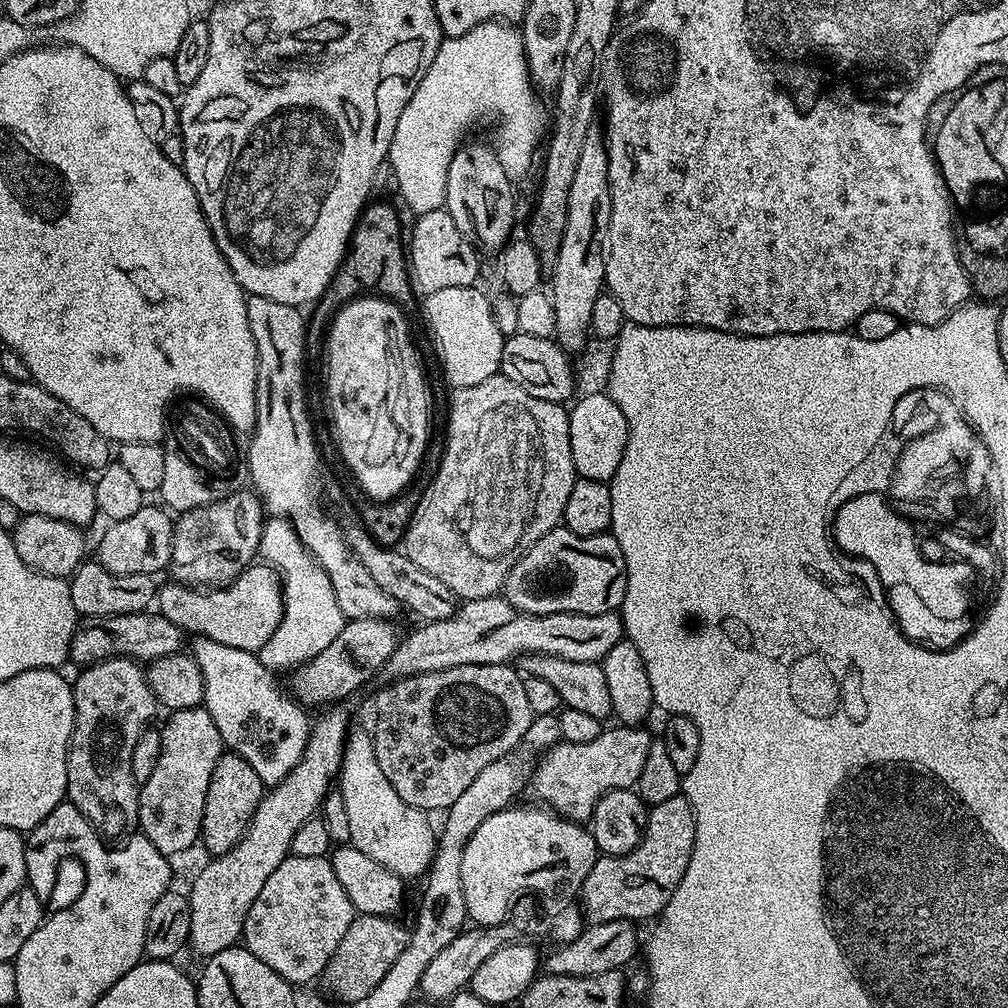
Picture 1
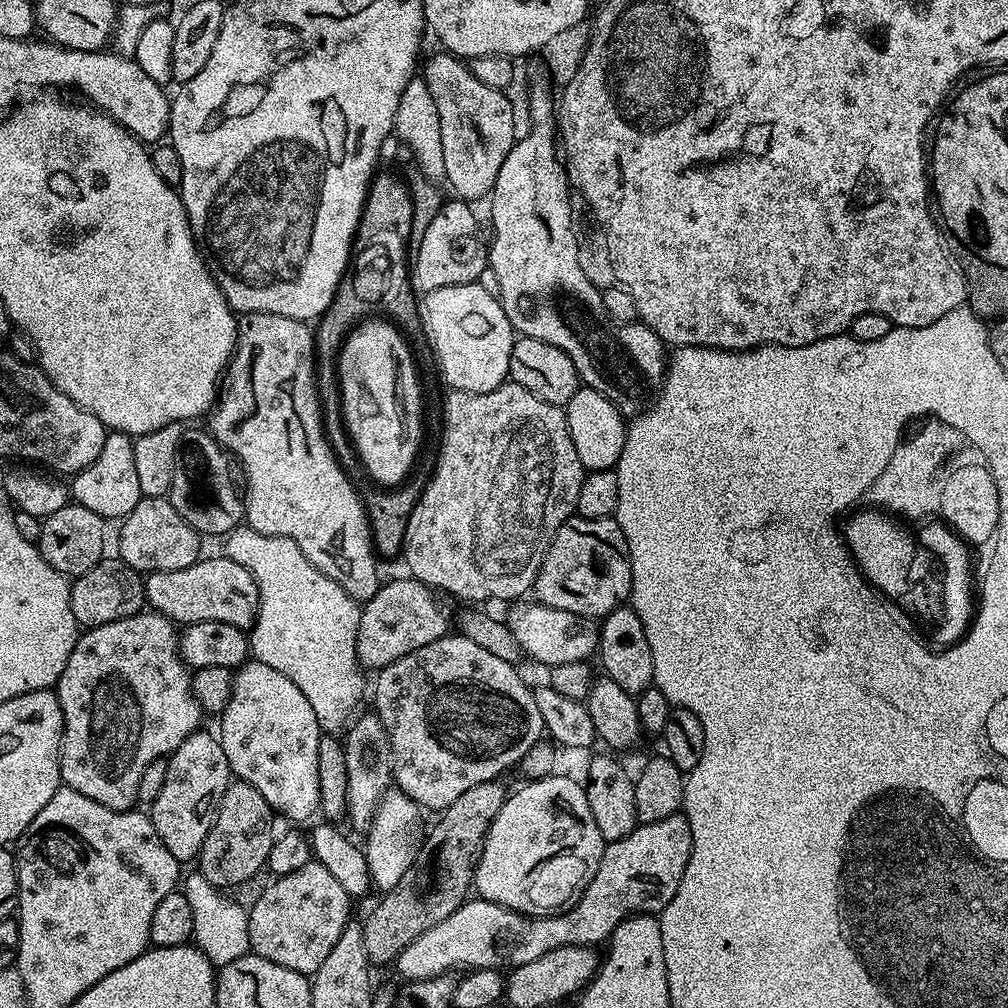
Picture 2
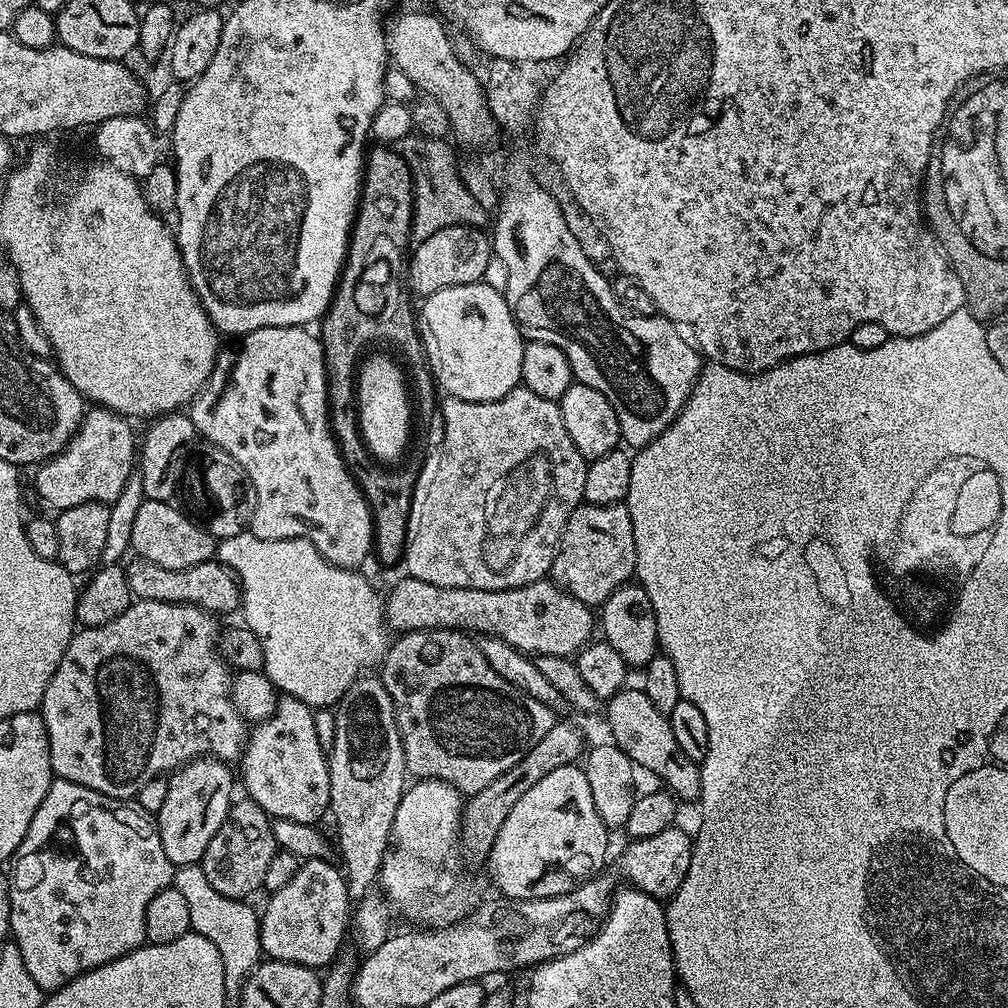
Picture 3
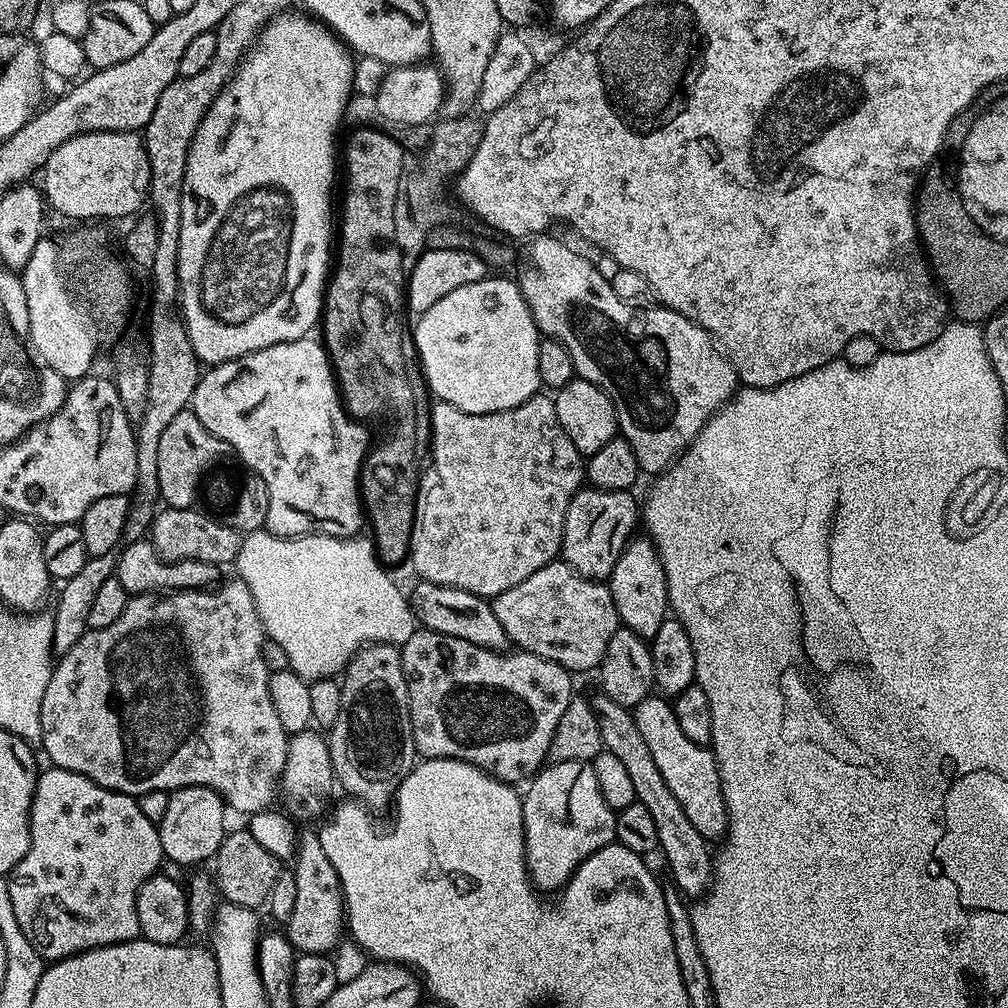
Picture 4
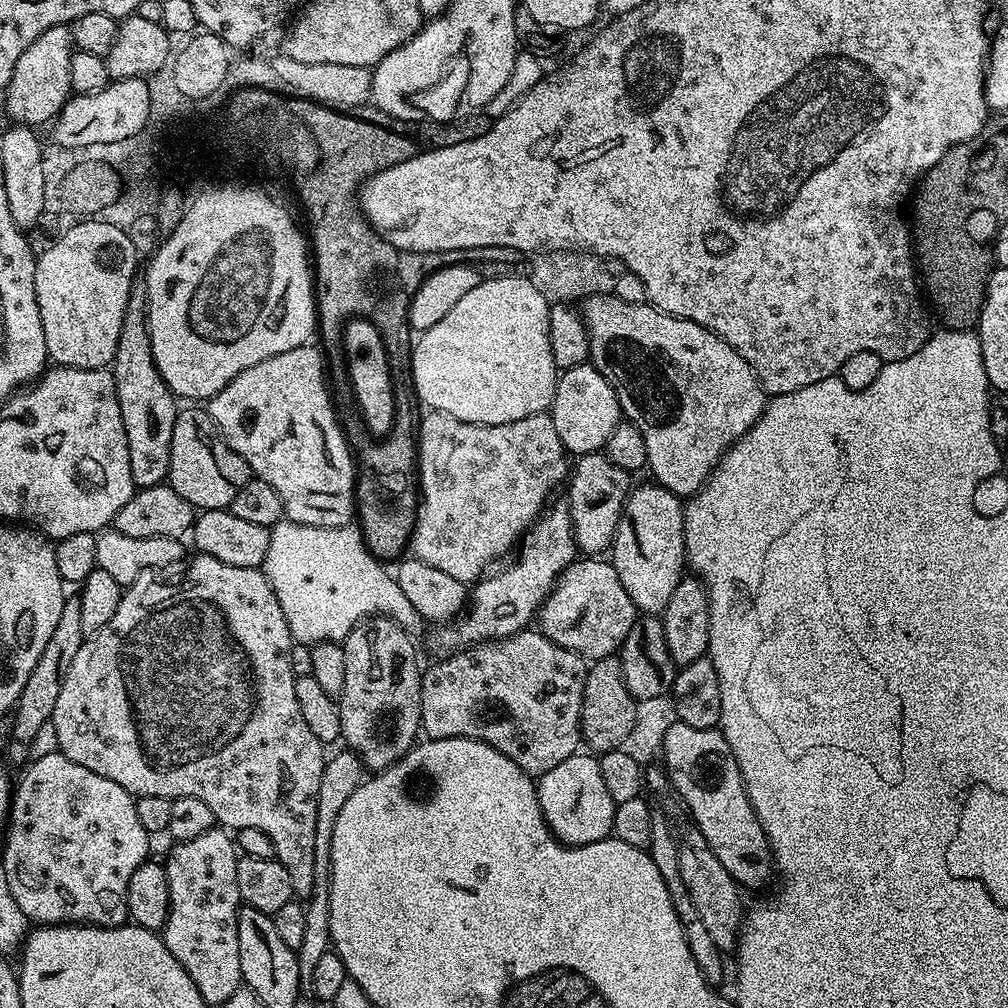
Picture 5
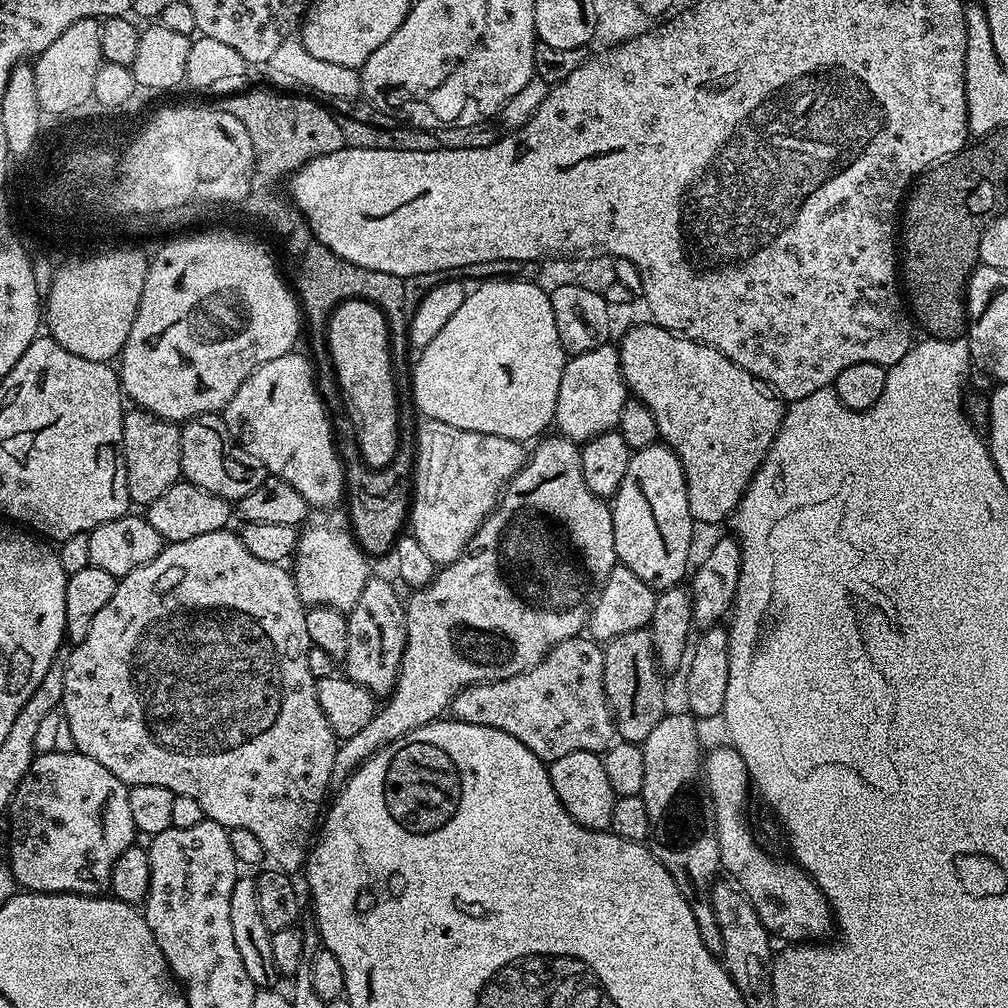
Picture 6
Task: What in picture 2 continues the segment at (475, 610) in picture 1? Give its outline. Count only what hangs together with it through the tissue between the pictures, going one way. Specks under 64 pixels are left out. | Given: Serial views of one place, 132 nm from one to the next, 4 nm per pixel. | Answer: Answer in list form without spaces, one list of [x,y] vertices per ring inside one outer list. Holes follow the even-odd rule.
[[[516,602],[511,605],[512,608],[506,615],[506,623],[510,634],[514,638],[514,642],[518,642],[521,653],[525,657],[528,656],[532,660],[537,660],[543,666],[551,666],[553,664],[561,664],[562,662],[578,662],[579,660],[587,661],[588,655],[595,653],[600,647],[600,630],[597,621],[590,616],[579,616],[573,612],[566,610],[558,610],[551,608],[539,602],[531,602],[532,604],[520,604],[524,602]]]

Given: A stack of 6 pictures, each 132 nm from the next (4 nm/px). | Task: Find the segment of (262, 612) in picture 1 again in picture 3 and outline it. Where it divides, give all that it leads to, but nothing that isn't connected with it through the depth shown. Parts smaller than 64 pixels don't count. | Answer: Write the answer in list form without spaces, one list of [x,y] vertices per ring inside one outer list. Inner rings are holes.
[[[133,559],[132,565],[127,565],[130,590],[136,600],[150,602],[174,602],[175,604],[193,604],[205,608],[210,613],[232,612],[241,607],[242,589],[235,572],[226,564],[215,559],[202,562],[198,566],[190,566],[186,570],[166,570],[166,566],[154,566],[149,560]]]

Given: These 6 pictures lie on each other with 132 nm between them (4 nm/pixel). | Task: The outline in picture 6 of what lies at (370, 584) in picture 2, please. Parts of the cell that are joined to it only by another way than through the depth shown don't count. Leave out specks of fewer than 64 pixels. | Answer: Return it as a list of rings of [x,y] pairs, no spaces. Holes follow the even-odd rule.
[[[293,350],[258,366],[238,386],[222,410],[237,444],[262,462],[268,476],[290,482],[313,508],[332,508],[346,496],[346,473],[337,445],[332,445],[332,424],[316,388],[314,364]]]

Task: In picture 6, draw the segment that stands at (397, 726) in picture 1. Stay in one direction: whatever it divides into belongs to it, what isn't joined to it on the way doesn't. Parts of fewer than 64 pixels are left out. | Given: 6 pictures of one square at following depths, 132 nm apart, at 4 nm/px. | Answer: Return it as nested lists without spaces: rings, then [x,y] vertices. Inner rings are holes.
[[[587,634],[571,636],[553,646],[533,668],[514,674],[505,680],[492,680],[488,684],[471,684],[463,688],[450,705],[453,720],[470,722],[474,726],[490,726],[518,738],[526,750],[530,750],[539,760],[551,762],[566,758],[571,752],[594,752],[603,754],[617,739],[616,721],[604,693],[602,682],[602,662],[604,649]]]

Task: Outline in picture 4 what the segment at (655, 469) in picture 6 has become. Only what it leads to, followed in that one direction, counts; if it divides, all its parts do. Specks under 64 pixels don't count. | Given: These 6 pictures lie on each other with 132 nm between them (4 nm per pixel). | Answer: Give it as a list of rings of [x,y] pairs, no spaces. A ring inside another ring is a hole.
[[[647,538],[629,540],[606,583],[614,598],[614,606],[618,610],[618,618],[623,627],[634,630],[634,634],[645,638],[658,634],[658,626],[662,626],[662,622],[669,619],[670,609],[666,574],[660,555],[656,553],[651,540]]]

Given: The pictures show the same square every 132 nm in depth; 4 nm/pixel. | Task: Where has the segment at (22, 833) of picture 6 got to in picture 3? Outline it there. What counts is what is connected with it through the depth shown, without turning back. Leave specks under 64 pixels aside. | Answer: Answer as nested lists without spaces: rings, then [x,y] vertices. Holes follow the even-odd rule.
[[[53,779],[42,806],[30,818],[26,838],[10,871],[10,936],[20,948],[30,978],[42,990],[55,990],[75,976],[130,954],[146,941],[146,908],[174,880],[174,865],[162,850],[153,813],[126,800],[98,794],[78,782]]]

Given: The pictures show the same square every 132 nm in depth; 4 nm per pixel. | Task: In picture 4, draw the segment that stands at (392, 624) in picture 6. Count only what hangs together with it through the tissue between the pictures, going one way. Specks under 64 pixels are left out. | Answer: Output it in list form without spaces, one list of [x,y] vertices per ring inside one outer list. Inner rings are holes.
[[[395,644],[361,648],[342,673],[340,693],[342,710],[326,736],[335,783],[369,810],[389,807],[400,784],[418,763],[400,648]]]

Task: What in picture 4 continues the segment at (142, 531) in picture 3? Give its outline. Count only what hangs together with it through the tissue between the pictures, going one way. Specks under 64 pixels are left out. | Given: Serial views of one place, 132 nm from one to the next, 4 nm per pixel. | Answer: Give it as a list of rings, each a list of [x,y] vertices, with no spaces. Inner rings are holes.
[[[161,507],[152,520],[150,542],[163,560],[197,560],[217,566],[231,565],[240,552],[241,533],[235,532],[232,525],[207,511],[196,512],[191,508]]]

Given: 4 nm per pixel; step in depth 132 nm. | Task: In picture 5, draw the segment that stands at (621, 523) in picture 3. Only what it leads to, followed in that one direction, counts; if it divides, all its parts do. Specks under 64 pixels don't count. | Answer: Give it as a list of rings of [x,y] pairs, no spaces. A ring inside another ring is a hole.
[[[603,451],[581,456],[571,465],[570,479],[566,484],[566,489],[568,488],[566,503],[572,519],[576,547],[581,553],[596,558],[611,549],[612,539],[618,530],[618,522],[624,509],[626,495],[624,480],[625,472],[614,466],[614,462],[610,462],[610,458],[606,458]]]

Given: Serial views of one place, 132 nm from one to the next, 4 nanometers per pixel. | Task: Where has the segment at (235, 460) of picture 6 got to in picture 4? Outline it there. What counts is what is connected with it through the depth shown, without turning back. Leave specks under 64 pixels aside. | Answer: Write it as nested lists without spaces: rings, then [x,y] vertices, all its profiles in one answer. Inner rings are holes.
[[[185,410],[170,421],[158,438],[158,486],[160,500],[170,508],[191,508],[198,500],[198,493],[212,468],[226,453],[226,445],[198,422],[196,415]]]

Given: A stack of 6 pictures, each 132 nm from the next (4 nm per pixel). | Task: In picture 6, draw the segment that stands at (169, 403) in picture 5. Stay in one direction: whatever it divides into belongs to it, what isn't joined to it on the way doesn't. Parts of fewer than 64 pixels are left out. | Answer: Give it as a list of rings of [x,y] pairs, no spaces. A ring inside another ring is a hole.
[[[135,406],[124,414],[122,426],[122,450],[126,462],[126,486],[128,499],[133,505],[153,504],[170,486],[181,479],[180,471],[180,430],[179,423],[164,420],[153,412]]]

